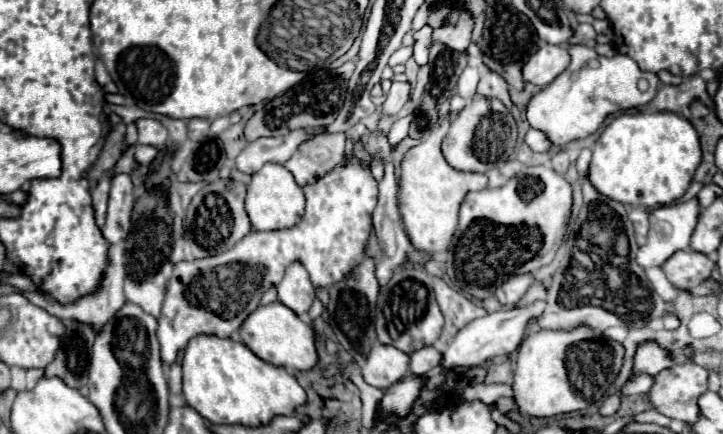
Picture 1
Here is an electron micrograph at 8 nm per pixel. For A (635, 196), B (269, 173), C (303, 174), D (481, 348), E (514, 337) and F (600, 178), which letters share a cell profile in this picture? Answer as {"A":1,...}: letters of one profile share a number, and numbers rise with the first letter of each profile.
{"A":1,"B":2,"C":3,"D":4,"E":4,"F":1}

